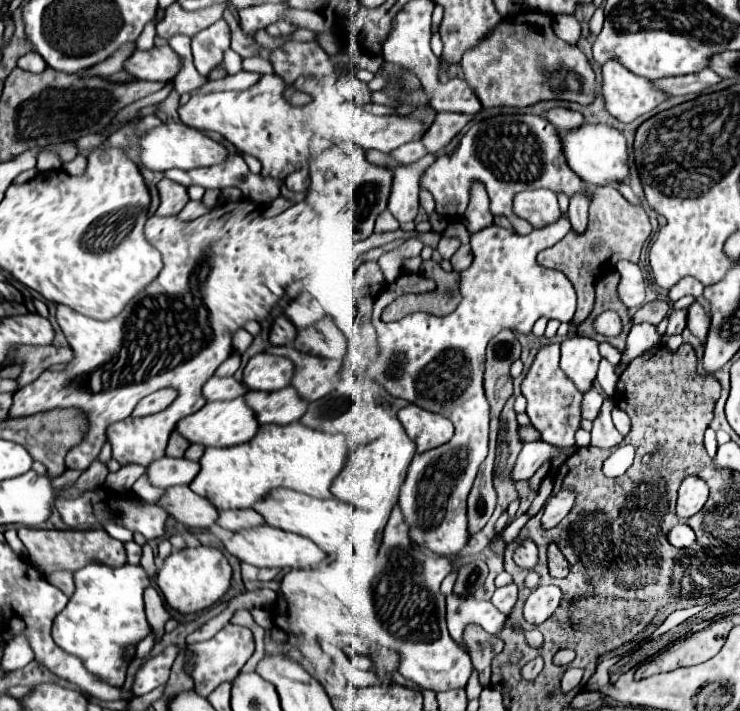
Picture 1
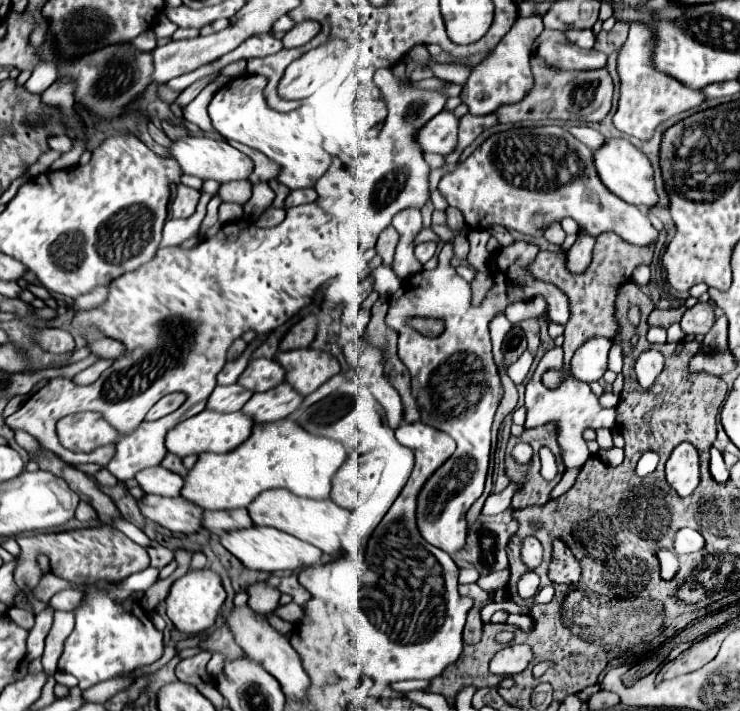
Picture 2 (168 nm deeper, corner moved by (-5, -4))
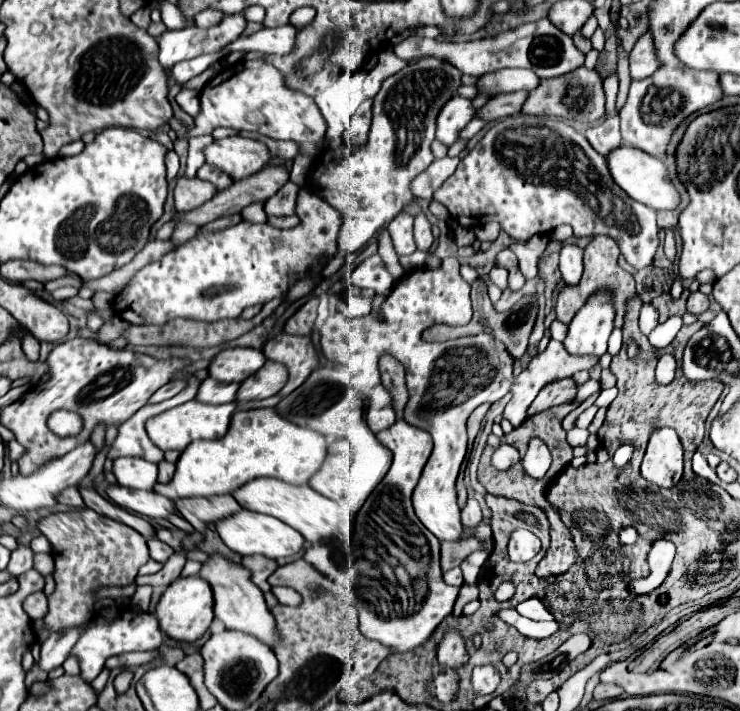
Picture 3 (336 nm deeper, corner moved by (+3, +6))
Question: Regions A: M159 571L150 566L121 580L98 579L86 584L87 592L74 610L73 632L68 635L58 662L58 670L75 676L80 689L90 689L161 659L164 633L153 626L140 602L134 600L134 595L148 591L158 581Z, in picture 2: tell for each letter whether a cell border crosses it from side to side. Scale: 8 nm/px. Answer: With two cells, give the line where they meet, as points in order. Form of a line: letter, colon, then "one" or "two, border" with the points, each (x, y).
A: one

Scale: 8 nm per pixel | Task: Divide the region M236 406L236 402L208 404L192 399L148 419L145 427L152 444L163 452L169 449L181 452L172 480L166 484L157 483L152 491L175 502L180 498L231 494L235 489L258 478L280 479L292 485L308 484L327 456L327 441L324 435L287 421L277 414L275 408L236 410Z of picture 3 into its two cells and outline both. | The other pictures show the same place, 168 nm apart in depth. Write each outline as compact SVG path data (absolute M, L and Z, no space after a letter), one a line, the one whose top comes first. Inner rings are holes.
M197 399L177 405L168 411L162 411L159 415L149 418L146 422L146 431L152 444L155 444L161 451L169 449L184 451L187 445L198 440L215 440L225 436L231 422L231 416L236 410L236 402L224 404L201 403Z
M254 408L235 410L224 437L193 441L180 455L172 480L166 484L157 483L152 489L174 502L180 498L231 494L258 478L306 485L327 456L327 441L318 431L287 421L275 408Z

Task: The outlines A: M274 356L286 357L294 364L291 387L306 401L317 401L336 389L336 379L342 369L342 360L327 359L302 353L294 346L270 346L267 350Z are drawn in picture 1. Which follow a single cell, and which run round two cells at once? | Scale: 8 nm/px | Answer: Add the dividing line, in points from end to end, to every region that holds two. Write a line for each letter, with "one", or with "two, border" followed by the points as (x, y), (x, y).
A: one

